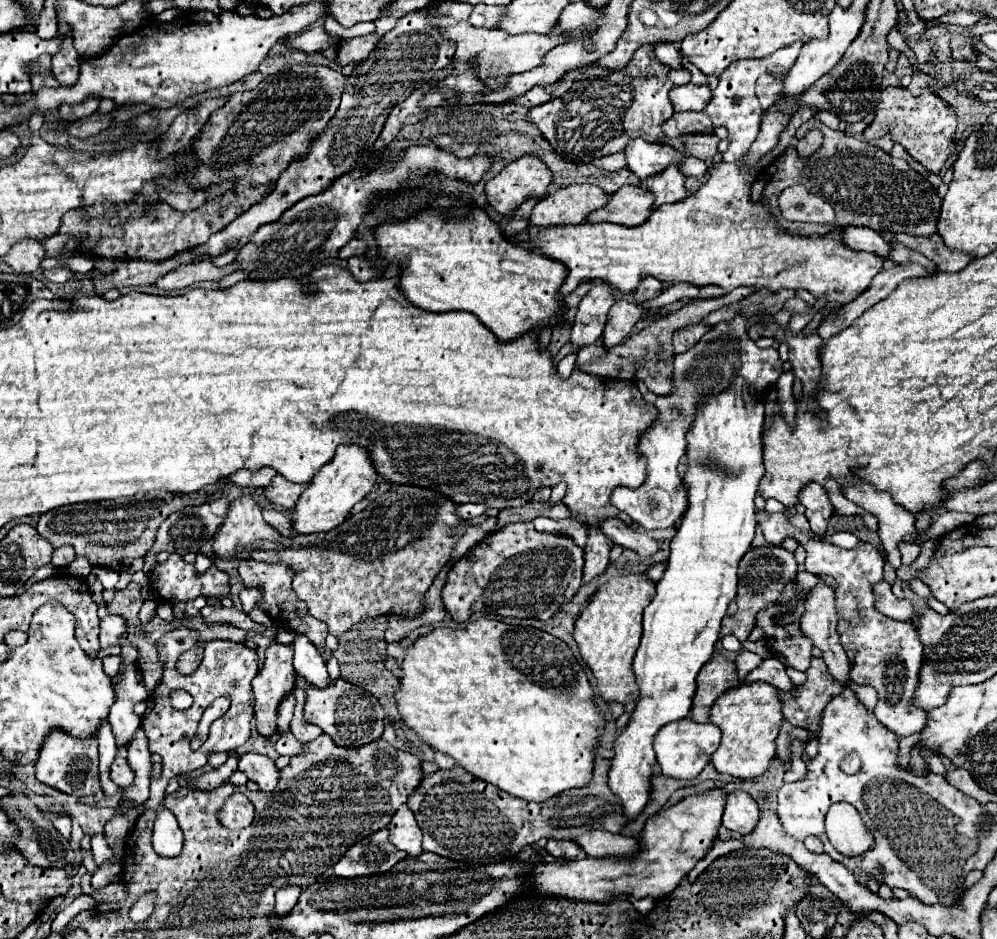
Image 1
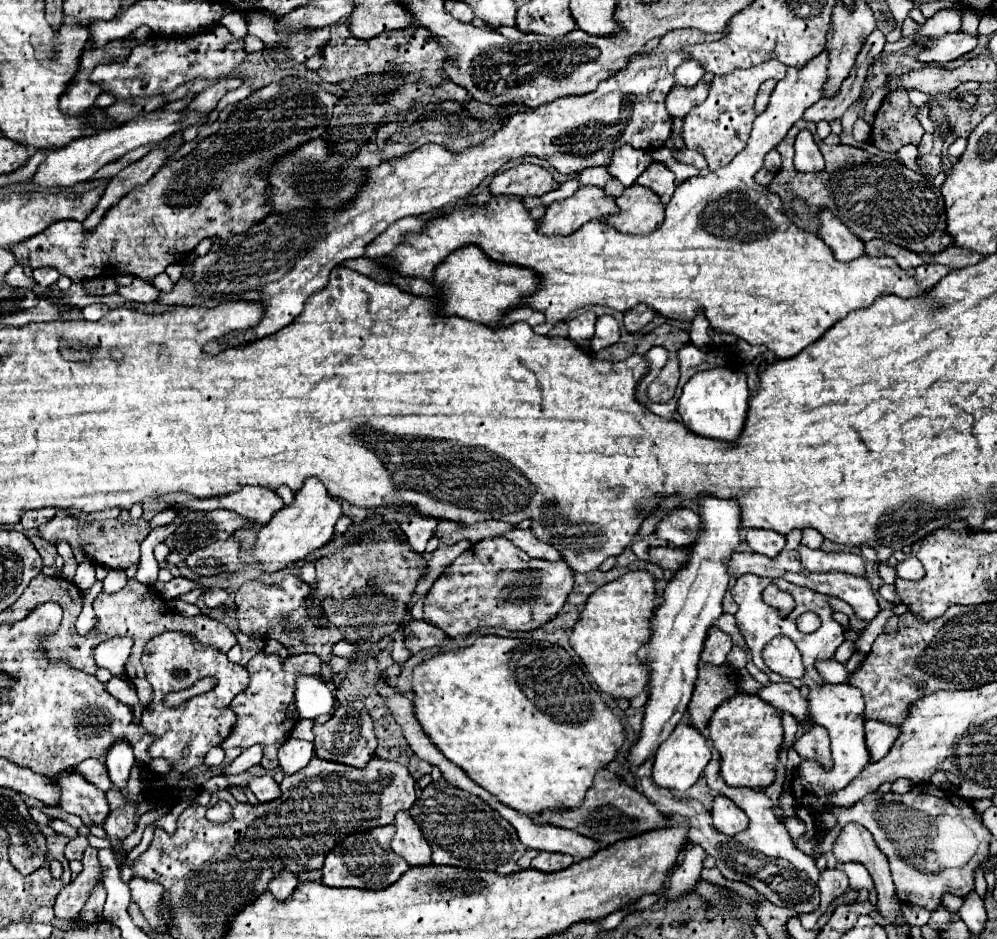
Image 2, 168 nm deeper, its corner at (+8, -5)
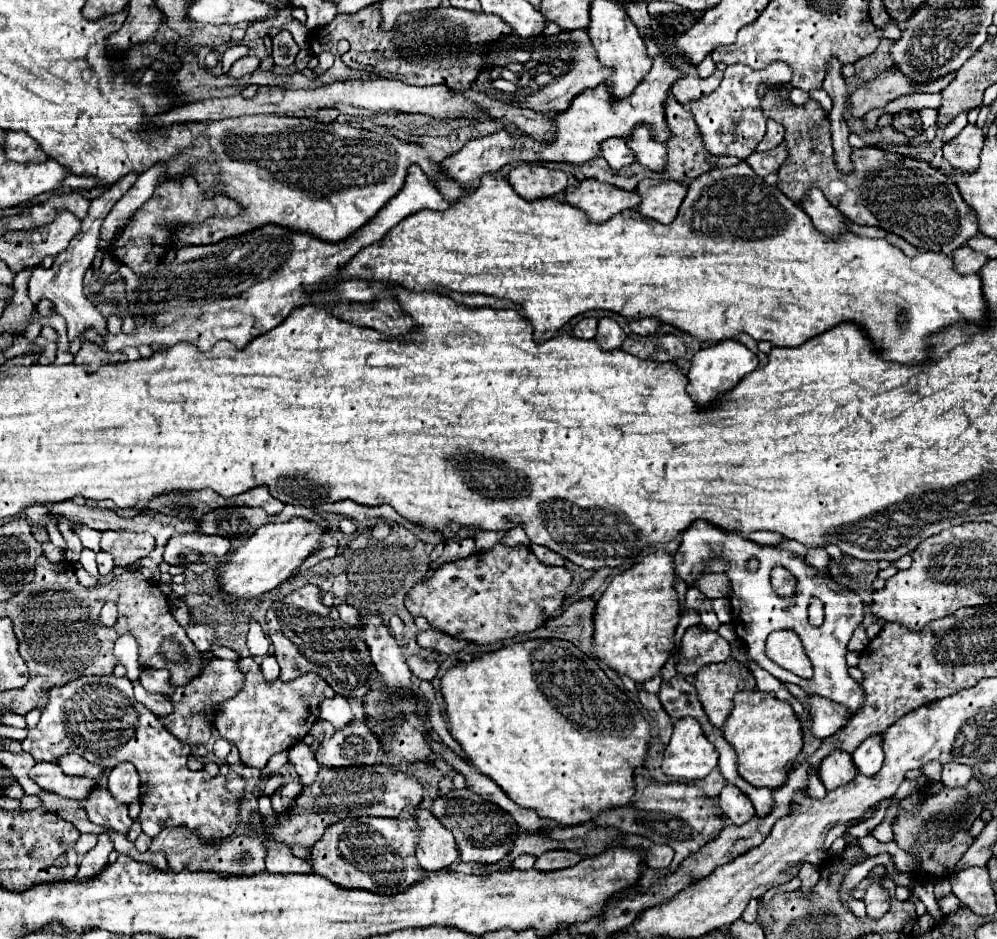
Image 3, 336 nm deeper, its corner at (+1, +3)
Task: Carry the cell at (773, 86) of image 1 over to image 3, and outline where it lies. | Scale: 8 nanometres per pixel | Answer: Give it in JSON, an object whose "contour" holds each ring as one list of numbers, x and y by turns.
{"contour":[[769,86,767,94,761,98,761,108,767,118,777,118,777,122,785,126,789,162,779,168,777,188,791,196,793,202,801,204,811,188,819,188,851,222,879,226,921,250,937,254,951,254,979,234,975,212,963,202,953,180,923,160,867,146,851,152,855,170,841,172,835,164,829,118,819,102,809,100,805,106,797,108,789,100,783,100,781,88,783,86]]}

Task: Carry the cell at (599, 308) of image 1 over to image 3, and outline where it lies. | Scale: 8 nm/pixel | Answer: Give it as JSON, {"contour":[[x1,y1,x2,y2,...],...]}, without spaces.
{"contour":[[585,316,585,318,581,318,573,326,573,336,579,336,579,338,595,338,595,334,597,334,597,318,593,318,593,316]]}

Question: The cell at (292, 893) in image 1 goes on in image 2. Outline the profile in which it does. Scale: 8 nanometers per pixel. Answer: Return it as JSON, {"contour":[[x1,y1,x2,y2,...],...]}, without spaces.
{"contour":[[282,870,278,876,274,876,268,884,268,890,278,898,278,900,286,900,288,894,294,892,294,888,298,886,298,878,296,874,288,872,288,870]]}

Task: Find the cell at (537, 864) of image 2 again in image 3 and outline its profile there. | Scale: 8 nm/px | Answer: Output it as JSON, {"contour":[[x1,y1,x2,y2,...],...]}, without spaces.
{"contour":[[549,850,545,854,541,854,535,862,537,870,549,872,549,870,561,870,561,868,569,868,575,866,583,860,583,856,579,856,579,852,571,852,571,850]]}

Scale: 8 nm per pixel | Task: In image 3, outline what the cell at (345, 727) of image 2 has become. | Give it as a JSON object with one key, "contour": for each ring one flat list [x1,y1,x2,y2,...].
{"contour":[[351,720,347,728,325,728,325,738,317,748,317,762,321,766,363,766,375,764,379,752,379,740,371,732,365,720]]}

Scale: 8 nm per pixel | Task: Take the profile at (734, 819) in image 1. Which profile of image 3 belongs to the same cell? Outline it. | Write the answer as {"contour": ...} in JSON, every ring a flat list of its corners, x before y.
{"contour":[[727,784,721,790,719,808,721,808,723,816,727,816,735,826,741,826,755,816,755,808,753,808,751,800,737,786,731,786,731,784]]}

